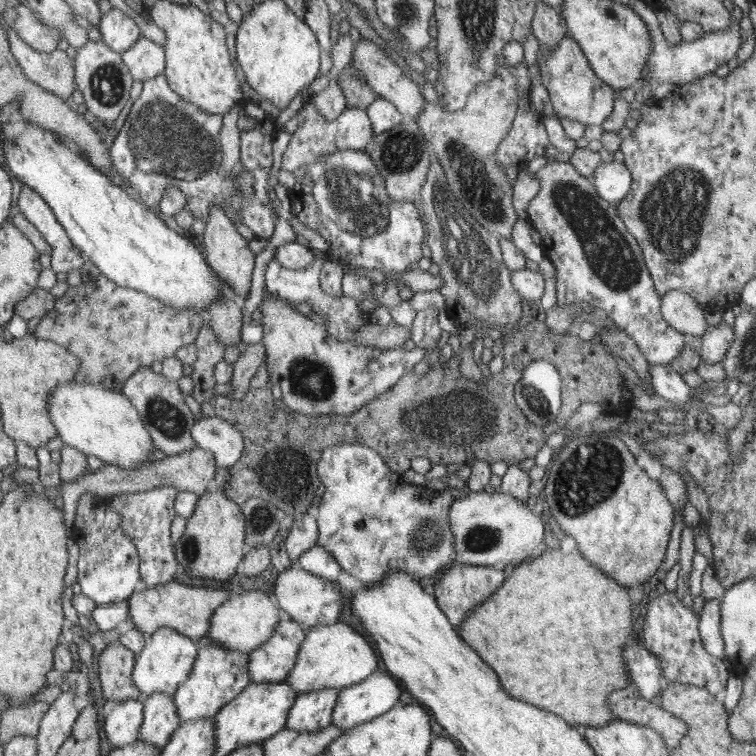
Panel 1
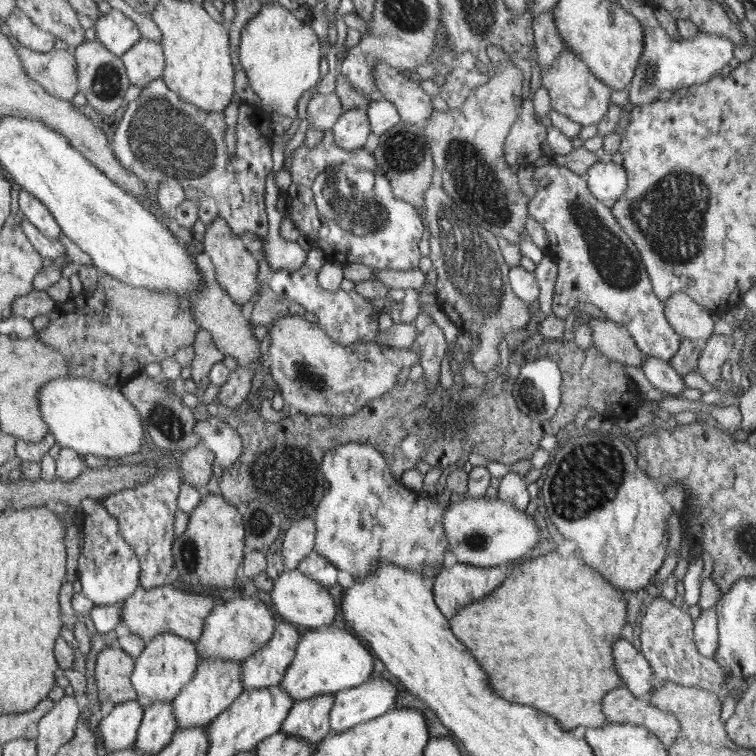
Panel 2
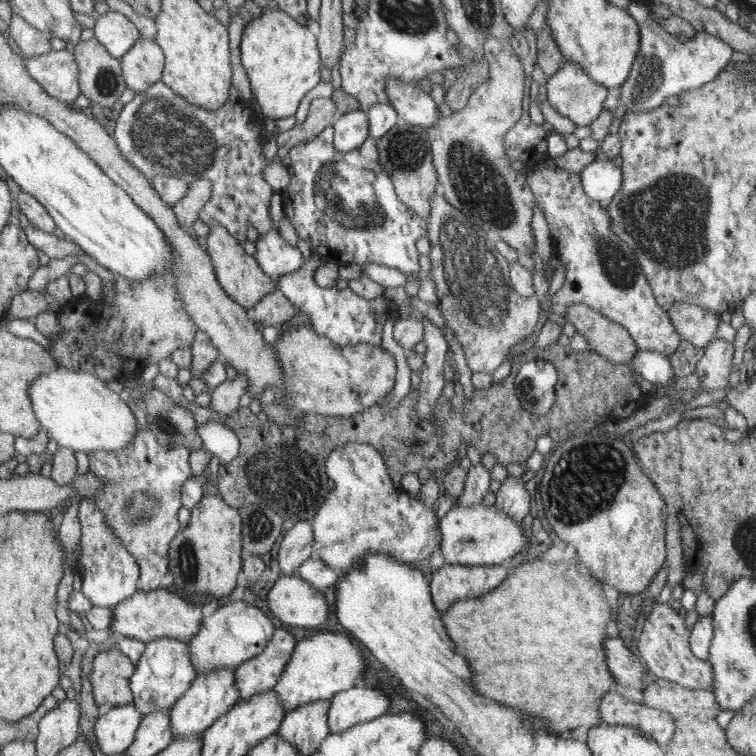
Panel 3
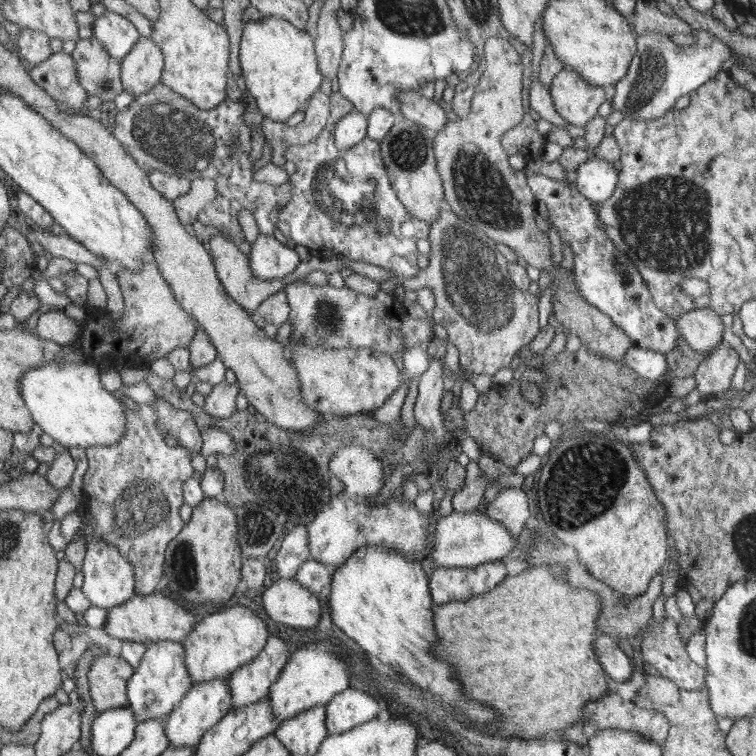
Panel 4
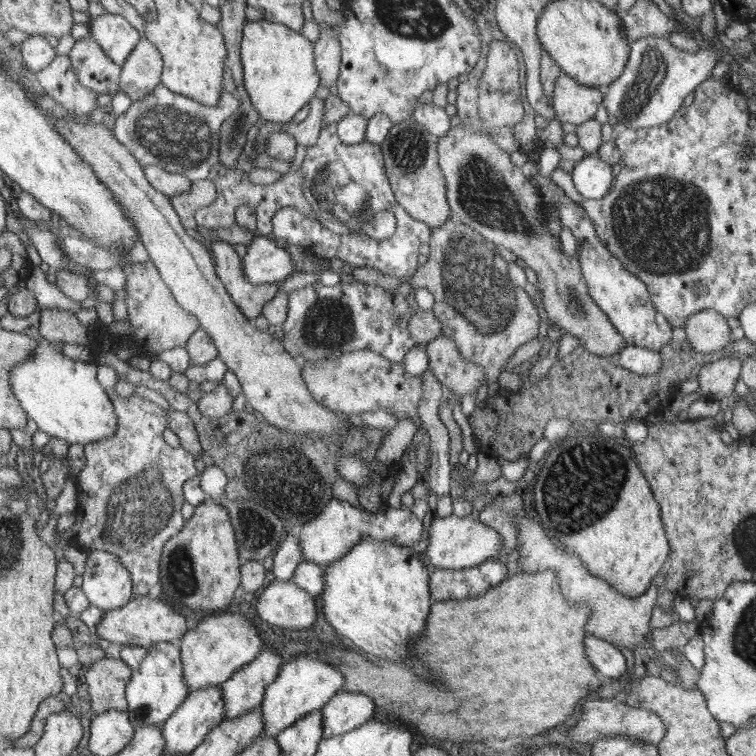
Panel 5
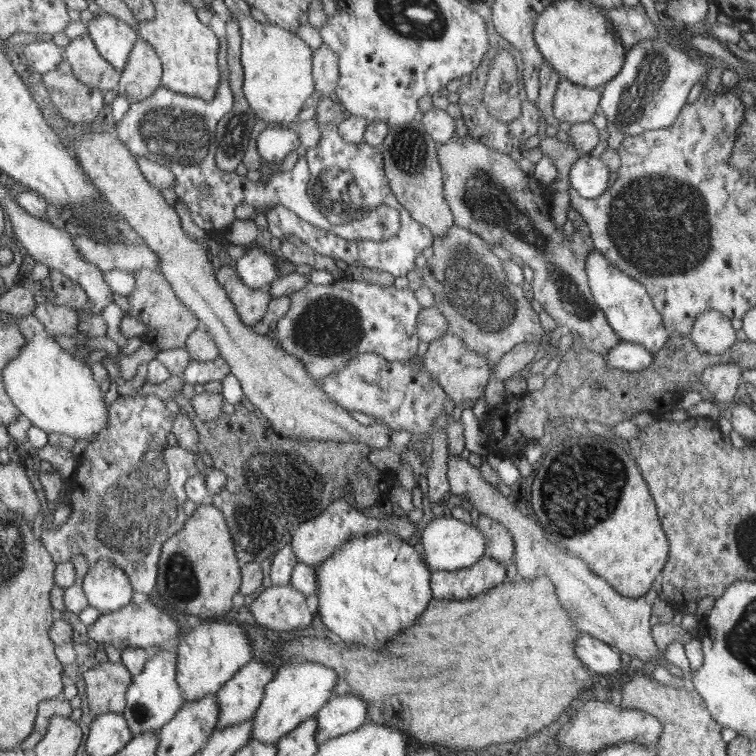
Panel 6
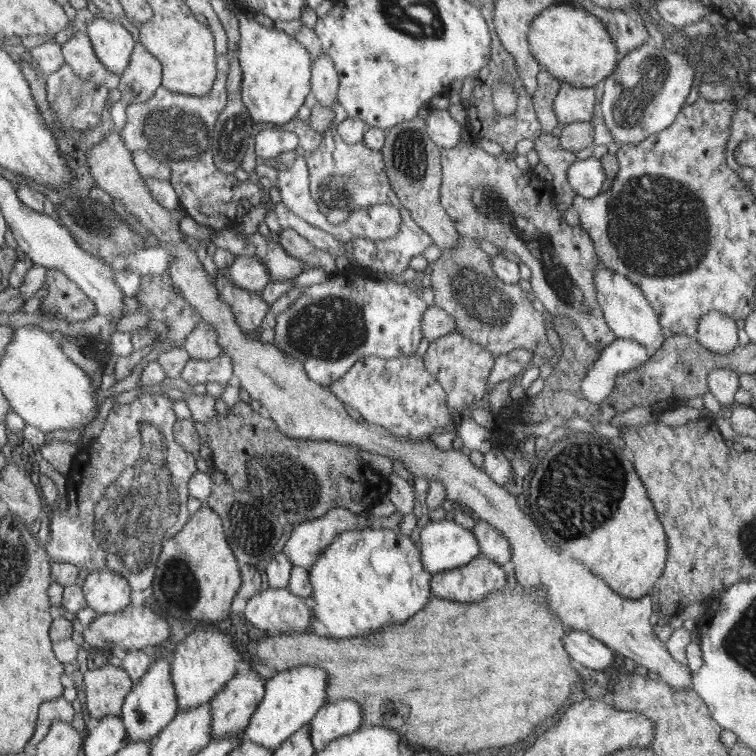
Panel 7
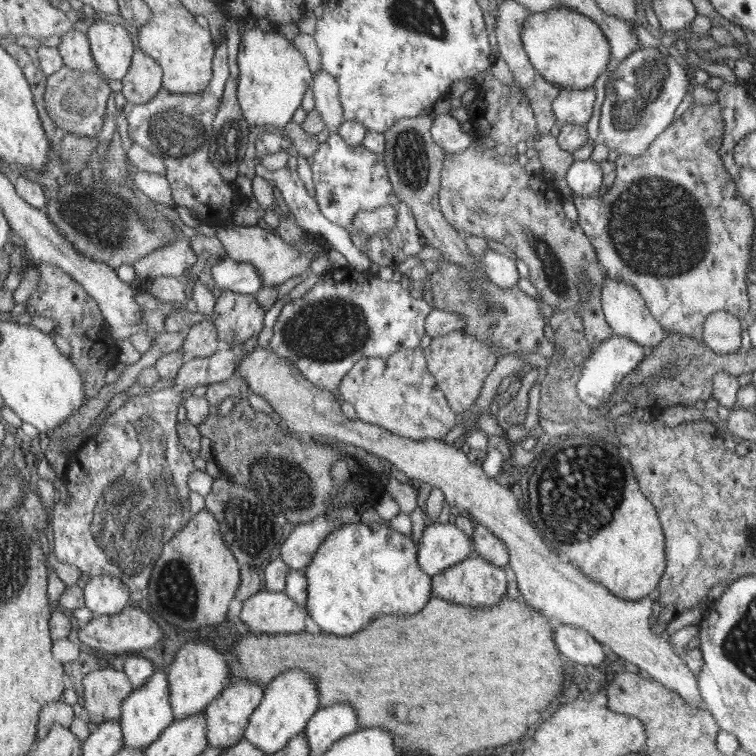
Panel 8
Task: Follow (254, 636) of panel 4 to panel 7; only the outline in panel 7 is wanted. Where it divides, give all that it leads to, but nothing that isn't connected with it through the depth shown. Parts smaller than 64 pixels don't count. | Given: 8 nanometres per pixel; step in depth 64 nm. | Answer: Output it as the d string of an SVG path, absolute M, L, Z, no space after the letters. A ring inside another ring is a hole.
M213 624L198 626L195 631L186 632L179 640L174 640L169 647L170 662L172 663L173 685L177 689L178 712L197 708L213 700L225 685L236 676L236 666L244 662L242 650L236 648L236 638L224 634Z

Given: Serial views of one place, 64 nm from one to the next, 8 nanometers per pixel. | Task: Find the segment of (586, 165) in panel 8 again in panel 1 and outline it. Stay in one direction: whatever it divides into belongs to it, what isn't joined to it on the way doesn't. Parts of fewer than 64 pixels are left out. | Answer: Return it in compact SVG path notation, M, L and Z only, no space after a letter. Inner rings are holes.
M614 160L610 164L602 162L594 171L592 182L597 193L616 206L628 194L632 178L630 170L618 160Z

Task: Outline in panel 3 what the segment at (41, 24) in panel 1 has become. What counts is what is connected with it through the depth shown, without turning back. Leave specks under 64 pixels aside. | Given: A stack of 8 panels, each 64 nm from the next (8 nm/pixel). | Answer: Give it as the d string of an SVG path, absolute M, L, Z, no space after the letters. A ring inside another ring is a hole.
M17 14L12 15L8 28L10 29L9 39L24 58L38 58L48 54L50 34L30 26L29 22L24 21Z

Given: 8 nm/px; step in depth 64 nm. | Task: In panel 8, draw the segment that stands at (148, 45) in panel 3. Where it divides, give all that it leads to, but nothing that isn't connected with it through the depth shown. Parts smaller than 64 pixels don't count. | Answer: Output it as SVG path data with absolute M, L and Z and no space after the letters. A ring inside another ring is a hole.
M138 50L134 54L133 66L122 82L122 94L126 102L146 104L161 88L163 78L162 68L158 62Z

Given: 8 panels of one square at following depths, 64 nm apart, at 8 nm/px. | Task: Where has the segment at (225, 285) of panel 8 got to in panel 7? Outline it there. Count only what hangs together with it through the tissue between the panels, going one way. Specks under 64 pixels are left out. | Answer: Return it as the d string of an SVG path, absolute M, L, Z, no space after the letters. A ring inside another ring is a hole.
M236 256L228 270L220 275L228 277L236 286L253 293L261 292L272 279L266 265L258 257Z

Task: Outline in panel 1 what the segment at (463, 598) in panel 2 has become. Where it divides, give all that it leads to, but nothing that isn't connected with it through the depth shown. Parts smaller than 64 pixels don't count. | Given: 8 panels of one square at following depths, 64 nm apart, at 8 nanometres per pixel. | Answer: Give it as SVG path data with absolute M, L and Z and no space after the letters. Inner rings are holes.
M453 564L452 567L442 576L438 584L435 585L435 594L442 607L444 615L454 626L456 632L462 629L462 623L469 614L481 605L488 597L501 589L504 581L502 568L484 568L482 566L472 566L466 564Z

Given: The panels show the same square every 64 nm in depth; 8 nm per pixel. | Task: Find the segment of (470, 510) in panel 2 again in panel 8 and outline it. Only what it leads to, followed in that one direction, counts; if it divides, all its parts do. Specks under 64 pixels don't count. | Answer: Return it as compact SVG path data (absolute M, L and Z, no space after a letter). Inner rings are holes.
M450 522L427 524L418 542L418 562L430 578L475 555L472 536Z

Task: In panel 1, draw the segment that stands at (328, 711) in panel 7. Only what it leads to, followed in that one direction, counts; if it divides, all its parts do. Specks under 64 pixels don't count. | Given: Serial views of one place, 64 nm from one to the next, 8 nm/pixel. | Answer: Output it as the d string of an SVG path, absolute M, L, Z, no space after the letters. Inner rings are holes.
M382 672L370 674L364 681L341 690L340 696L337 698L337 704L333 708L332 724L346 730L372 721L373 718L388 713L398 702L398 698L400 698L400 688L398 688L398 682L394 680L392 675Z

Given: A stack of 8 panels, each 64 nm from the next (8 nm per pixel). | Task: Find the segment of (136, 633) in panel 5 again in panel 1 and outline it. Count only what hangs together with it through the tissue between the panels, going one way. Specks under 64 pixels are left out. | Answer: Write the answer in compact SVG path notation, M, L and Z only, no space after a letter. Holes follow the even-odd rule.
M175 582L164 583L155 587L144 586L129 598L129 615L135 627L149 636L162 627L170 627L180 634L185 634L196 641L206 637L212 624L213 614L219 606L225 604L232 596L232 591L225 588L195 586Z

